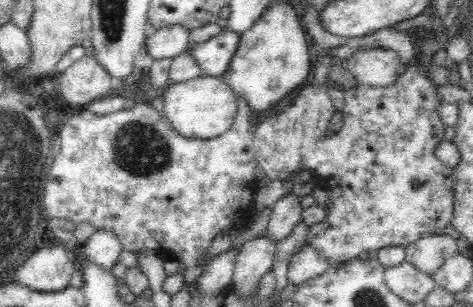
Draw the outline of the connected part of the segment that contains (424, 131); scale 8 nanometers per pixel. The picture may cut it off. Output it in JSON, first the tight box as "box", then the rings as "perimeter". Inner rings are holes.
{"box":[252,57,454,286],"perimeter":[[[418,57],[414,62],[408,65],[408,67],[403,68],[400,78],[395,85],[386,88],[372,88],[358,85],[354,89],[344,91],[345,122],[343,128],[334,133],[332,137],[328,137],[330,133],[329,126],[337,109],[334,101],[332,101],[332,97],[330,97],[328,88],[322,85],[304,85],[304,87],[294,93],[296,97],[294,97],[288,105],[280,107],[276,113],[268,113],[268,115],[257,124],[256,130],[253,132],[252,146],[255,151],[257,165],[264,172],[267,180],[276,181],[279,178],[286,178],[304,167],[310,169],[315,175],[315,178],[318,179],[326,189],[330,190],[330,203],[326,205],[328,206],[326,219],[324,219],[322,223],[309,226],[306,241],[291,255],[287,269],[289,285],[297,286],[306,280],[316,277],[318,274],[324,273],[329,267],[332,267],[332,265],[341,264],[342,262],[364,256],[372,250],[379,250],[386,246],[406,247],[409,243],[421,237],[426,237],[428,234],[438,234],[441,229],[444,229],[444,226],[450,222],[453,206],[454,178],[452,178],[452,169],[444,165],[439,159],[436,159],[433,154],[433,149],[436,147],[436,144],[444,139],[443,129],[446,125],[440,122],[440,118],[438,118],[438,114],[436,114],[436,105],[440,103],[440,99],[434,94],[436,86],[426,77],[425,69],[427,65],[426,59]]]}

